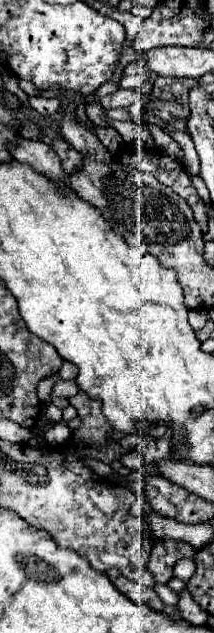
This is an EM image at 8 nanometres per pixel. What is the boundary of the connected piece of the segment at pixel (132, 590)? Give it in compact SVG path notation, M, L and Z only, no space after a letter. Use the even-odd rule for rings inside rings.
M111 568L111 570L107 572L107 576L109 576L109 580L113 582L113 586L115 586L123 596L131 598L133 602L137 602L137 604L141 604L141 606L145 606L145 608L159 610L159 612L163 610L163 602L161 602L161 598L155 594L155 590L143 588L141 584L125 578L117 568Z

